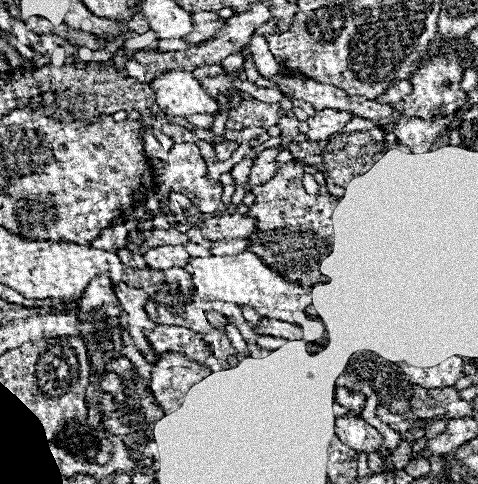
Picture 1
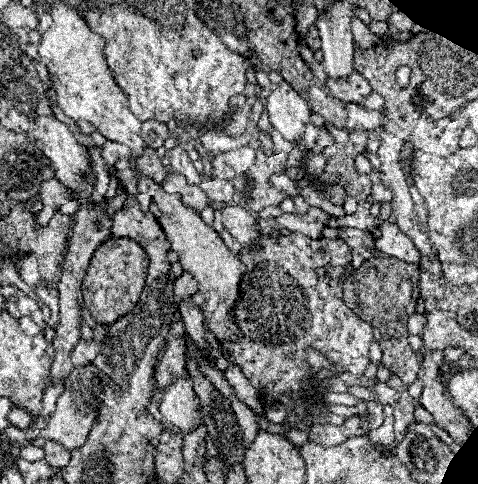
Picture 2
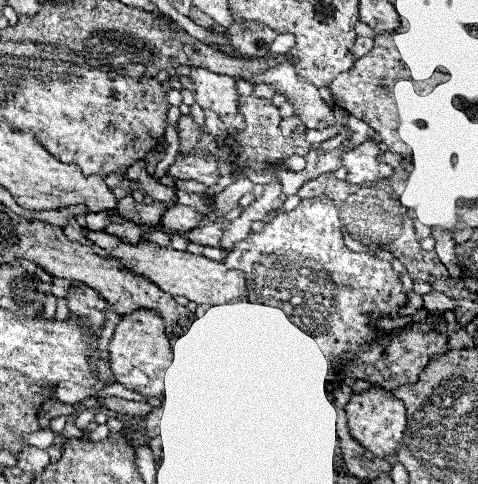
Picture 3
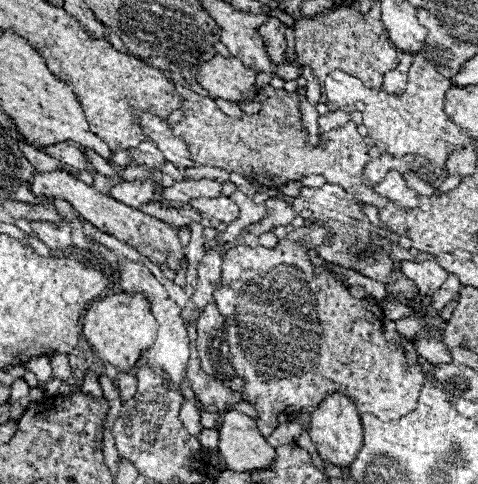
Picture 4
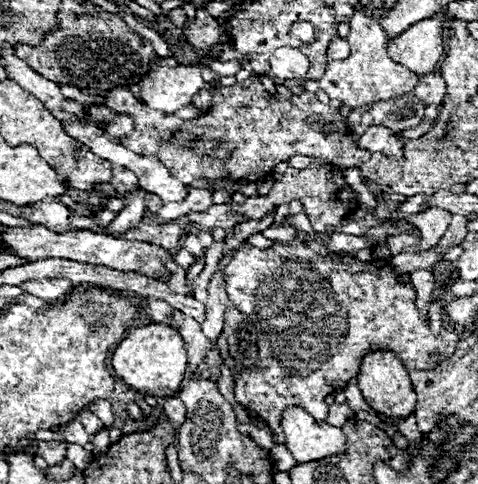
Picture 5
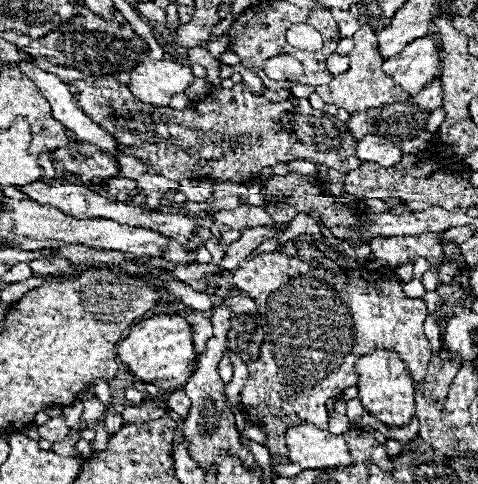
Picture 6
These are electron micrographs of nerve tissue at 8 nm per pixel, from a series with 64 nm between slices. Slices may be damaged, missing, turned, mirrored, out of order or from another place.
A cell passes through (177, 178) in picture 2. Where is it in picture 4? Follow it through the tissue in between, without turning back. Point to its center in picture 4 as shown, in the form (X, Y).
(224, 209)

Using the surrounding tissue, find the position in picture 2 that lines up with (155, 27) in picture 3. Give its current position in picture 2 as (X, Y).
(268, 19)

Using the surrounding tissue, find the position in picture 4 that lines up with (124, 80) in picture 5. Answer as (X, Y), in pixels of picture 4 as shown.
(177, 53)

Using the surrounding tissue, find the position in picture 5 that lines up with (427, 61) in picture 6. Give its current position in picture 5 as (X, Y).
(428, 44)

